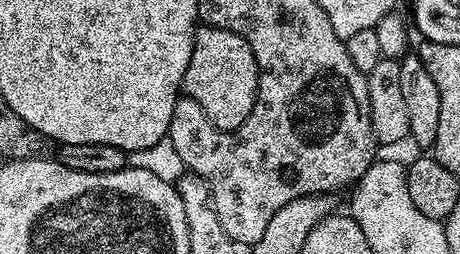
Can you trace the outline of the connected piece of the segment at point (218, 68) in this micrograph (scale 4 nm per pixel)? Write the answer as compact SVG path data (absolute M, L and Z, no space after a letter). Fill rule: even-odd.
M221 27L196 28L193 55L189 55L189 67L185 67L182 92L197 102L215 127L228 131L241 127L253 111L258 90L259 68L249 43L241 35Z

